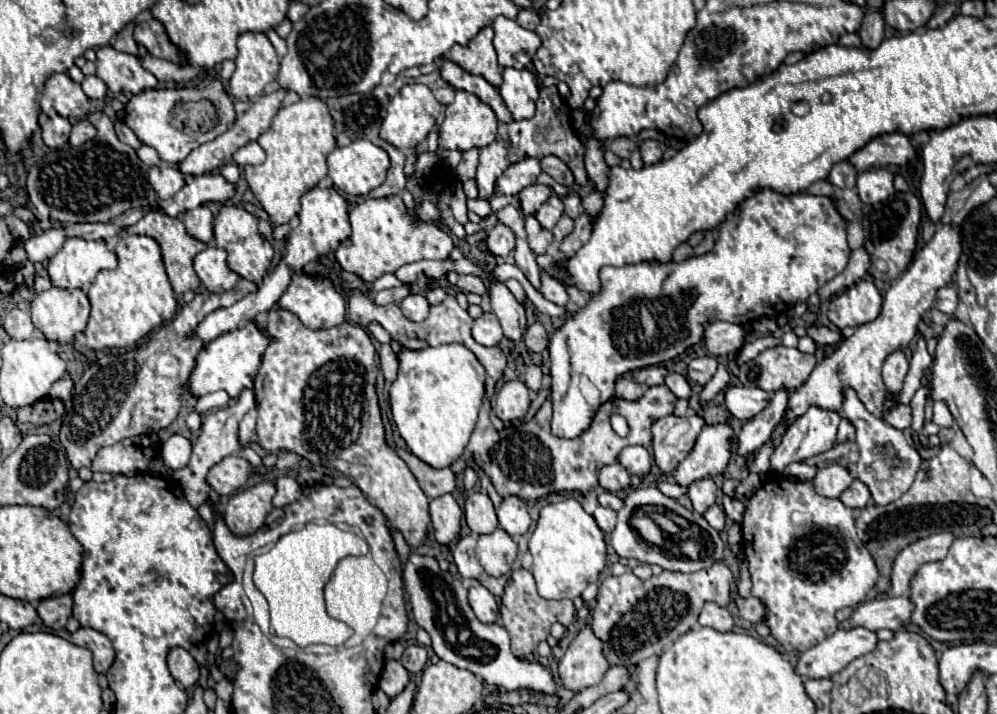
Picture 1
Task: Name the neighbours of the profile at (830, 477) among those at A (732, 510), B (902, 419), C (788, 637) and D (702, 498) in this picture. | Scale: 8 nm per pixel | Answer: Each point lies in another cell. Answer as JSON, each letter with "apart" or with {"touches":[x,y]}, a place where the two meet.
{"A":"apart","B":"apart","C":{"touches":[821,494]},"D":"apart"}

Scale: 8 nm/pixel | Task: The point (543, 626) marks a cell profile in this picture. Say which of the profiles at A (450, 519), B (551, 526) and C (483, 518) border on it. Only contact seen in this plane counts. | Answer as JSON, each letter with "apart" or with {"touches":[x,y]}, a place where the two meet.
{"A":"apart","B":{"touches":[553,599]},"C":"apart"}

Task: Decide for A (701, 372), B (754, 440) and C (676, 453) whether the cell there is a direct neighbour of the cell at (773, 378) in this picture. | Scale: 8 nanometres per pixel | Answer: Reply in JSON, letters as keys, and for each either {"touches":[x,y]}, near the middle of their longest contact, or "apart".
{"A":"apart","B":{"touches":[781,388]},"C":"apart"}

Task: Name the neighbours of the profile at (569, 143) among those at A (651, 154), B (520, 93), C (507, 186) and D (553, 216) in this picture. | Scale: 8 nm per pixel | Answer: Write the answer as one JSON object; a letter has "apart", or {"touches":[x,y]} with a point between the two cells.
{"A":"apart","B":{"touches":[535,109]},"C":{"touches":[508,167]},"D":"apart"}

